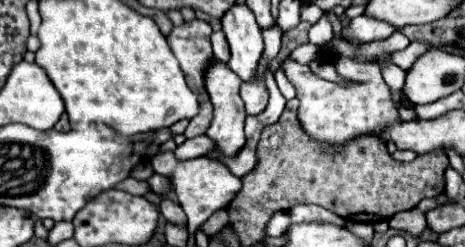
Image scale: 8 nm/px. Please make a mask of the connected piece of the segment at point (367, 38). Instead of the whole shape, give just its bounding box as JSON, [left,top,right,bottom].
[344,16,396,42]

